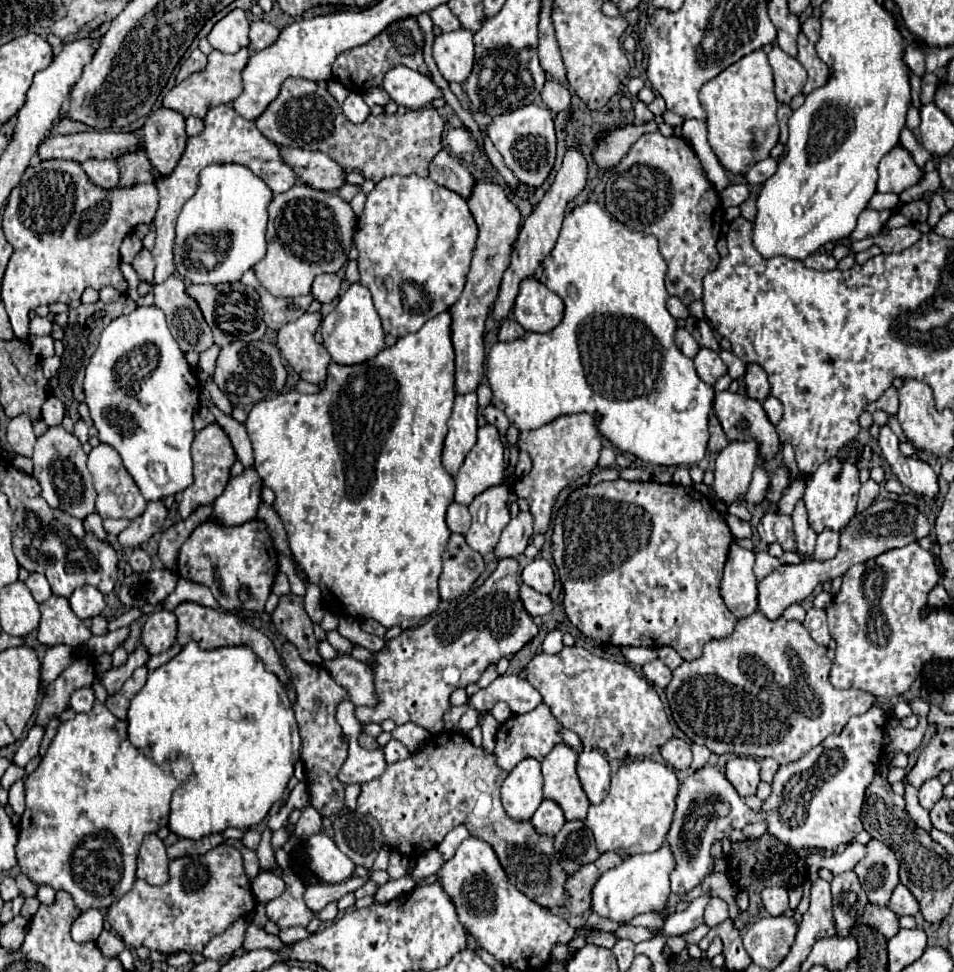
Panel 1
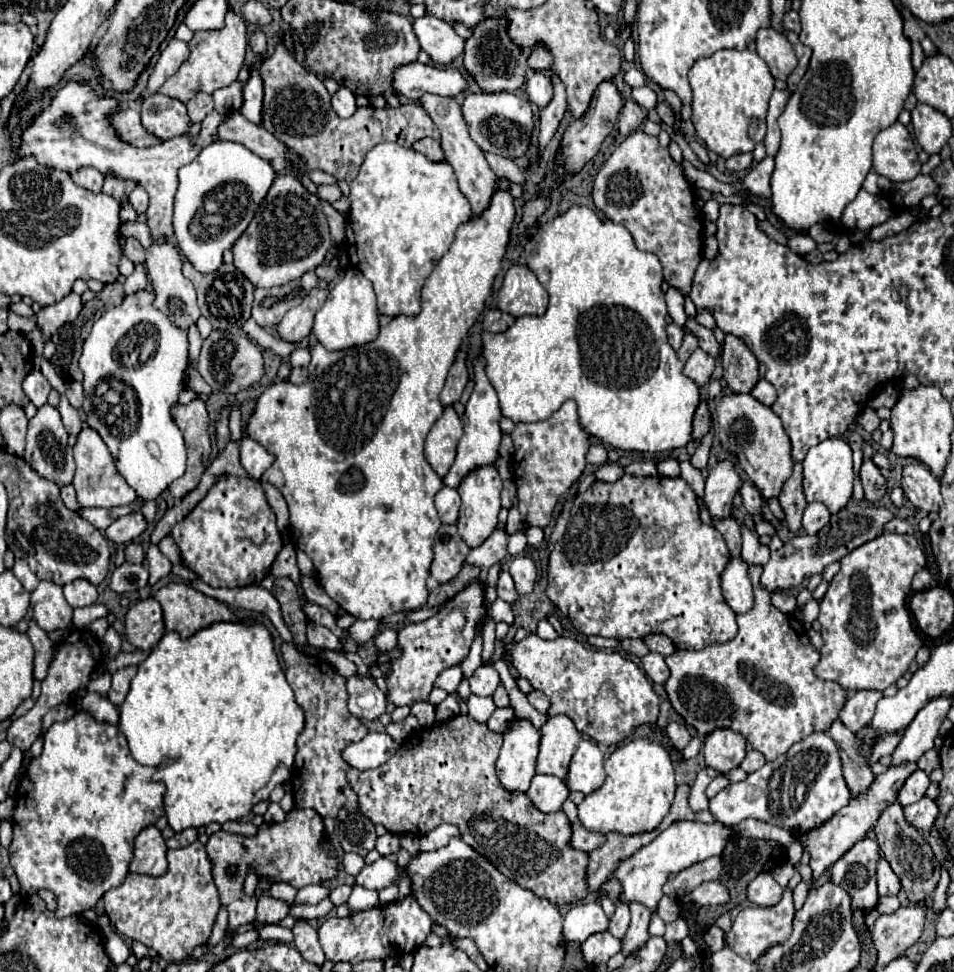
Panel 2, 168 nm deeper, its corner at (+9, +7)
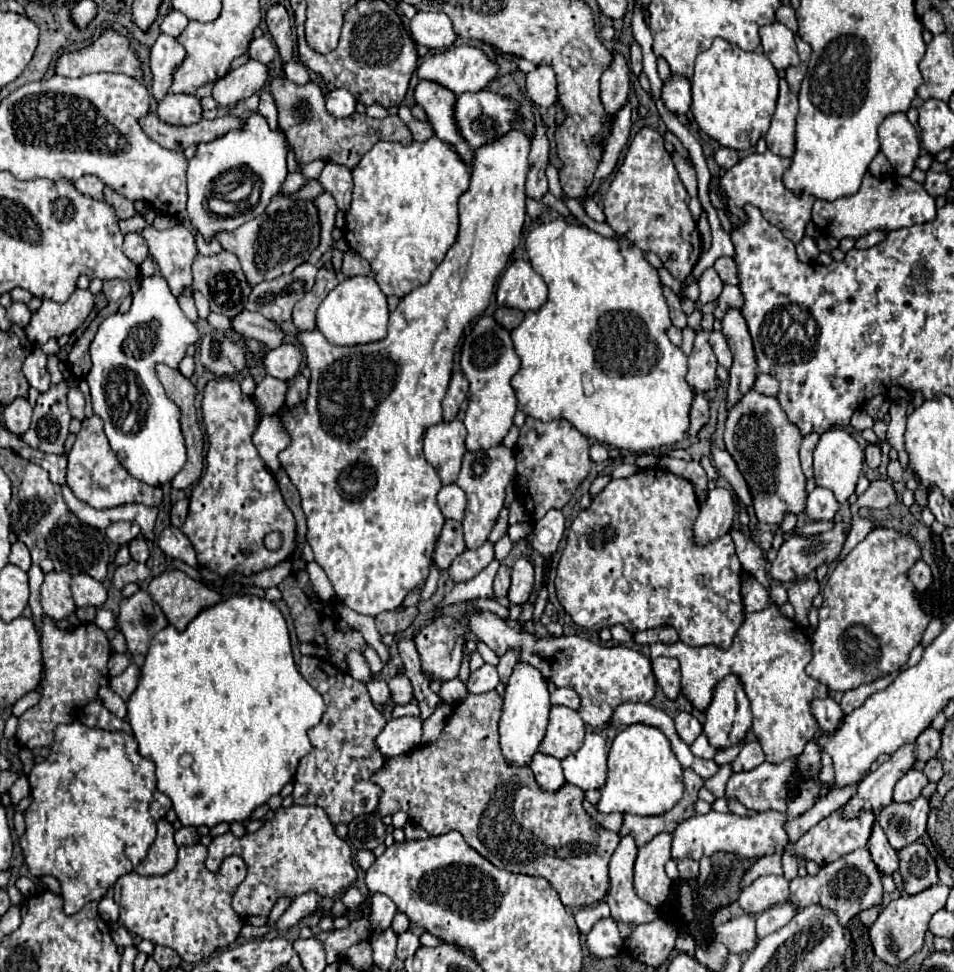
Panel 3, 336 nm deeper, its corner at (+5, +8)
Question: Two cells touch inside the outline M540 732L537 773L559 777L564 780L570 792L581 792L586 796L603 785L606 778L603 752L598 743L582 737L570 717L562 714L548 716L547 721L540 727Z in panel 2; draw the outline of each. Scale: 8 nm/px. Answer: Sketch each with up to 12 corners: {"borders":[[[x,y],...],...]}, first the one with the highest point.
{"borders":[[[573,720],[540,727],[536,772],[565,780],[583,738]],[[583,737],[564,780],[587,796],[606,778],[598,743]]]}

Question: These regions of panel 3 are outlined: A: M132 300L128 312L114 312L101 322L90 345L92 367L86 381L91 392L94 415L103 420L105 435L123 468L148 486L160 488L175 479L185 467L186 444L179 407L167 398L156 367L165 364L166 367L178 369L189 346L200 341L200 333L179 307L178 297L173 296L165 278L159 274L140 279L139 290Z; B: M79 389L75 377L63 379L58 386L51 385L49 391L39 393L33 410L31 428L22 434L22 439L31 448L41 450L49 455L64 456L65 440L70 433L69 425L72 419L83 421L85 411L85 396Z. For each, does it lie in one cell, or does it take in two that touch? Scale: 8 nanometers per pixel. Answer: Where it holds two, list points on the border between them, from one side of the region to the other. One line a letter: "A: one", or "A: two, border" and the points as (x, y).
A: one
B: two, border (76, 384), (72, 384), (66, 392), (68, 413), (72, 418)

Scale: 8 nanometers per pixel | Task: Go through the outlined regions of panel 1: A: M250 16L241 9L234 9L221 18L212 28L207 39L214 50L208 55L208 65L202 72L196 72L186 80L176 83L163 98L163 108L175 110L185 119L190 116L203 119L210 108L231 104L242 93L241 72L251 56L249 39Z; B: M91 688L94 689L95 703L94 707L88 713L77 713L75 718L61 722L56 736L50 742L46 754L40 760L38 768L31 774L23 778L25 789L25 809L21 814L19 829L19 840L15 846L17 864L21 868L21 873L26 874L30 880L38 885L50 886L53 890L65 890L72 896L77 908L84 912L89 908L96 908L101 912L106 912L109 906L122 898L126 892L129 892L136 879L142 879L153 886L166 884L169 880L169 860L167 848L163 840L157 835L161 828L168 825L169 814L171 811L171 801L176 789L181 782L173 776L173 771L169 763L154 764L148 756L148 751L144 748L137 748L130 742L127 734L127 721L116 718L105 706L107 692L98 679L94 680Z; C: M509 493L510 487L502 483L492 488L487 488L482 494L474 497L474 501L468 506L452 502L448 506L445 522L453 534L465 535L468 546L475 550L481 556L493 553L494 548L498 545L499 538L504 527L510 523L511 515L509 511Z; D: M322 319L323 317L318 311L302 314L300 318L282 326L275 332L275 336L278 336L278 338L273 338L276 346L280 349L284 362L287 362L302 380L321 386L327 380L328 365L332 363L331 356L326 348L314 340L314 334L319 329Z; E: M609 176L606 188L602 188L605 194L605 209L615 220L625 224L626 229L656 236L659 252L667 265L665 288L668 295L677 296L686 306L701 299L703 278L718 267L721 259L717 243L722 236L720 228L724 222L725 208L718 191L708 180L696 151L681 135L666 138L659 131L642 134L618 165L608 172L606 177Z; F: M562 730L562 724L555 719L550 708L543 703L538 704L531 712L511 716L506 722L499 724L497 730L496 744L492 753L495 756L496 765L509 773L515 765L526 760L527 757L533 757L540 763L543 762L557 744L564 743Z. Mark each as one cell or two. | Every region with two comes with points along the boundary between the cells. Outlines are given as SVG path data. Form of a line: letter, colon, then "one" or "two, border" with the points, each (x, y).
A: two, border (214, 49), (225, 53), (233, 53), (241, 47), (249, 49)
B: two, border (156, 833), (148, 833), (141, 841), (136, 857), (135, 875), (137, 878)
C: two, border (468, 506), (470, 525), (465, 535)
D: one
E: one
F: one

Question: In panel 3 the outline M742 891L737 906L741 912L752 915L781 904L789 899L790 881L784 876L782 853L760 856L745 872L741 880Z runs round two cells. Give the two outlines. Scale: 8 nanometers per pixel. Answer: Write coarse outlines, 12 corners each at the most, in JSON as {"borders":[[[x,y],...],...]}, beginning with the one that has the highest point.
{"borders":[[[782,853],[760,856],[745,872],[742,889],[765,875],[784,875]],[[784,875],[759,876],[737,906],[752,915],[789,899]]]}

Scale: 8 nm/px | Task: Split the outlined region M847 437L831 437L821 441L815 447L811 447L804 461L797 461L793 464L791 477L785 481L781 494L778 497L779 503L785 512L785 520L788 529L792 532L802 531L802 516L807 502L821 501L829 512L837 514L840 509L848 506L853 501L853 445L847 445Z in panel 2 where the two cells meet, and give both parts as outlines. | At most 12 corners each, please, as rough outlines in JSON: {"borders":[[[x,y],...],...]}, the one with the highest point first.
{"borders":[[[831,437],[803,462],[806,501],[853,501],[853,445]],[[803,462],[791,477],[778,497],[788,529],[802,531],[807,505],[802,485]]]}

